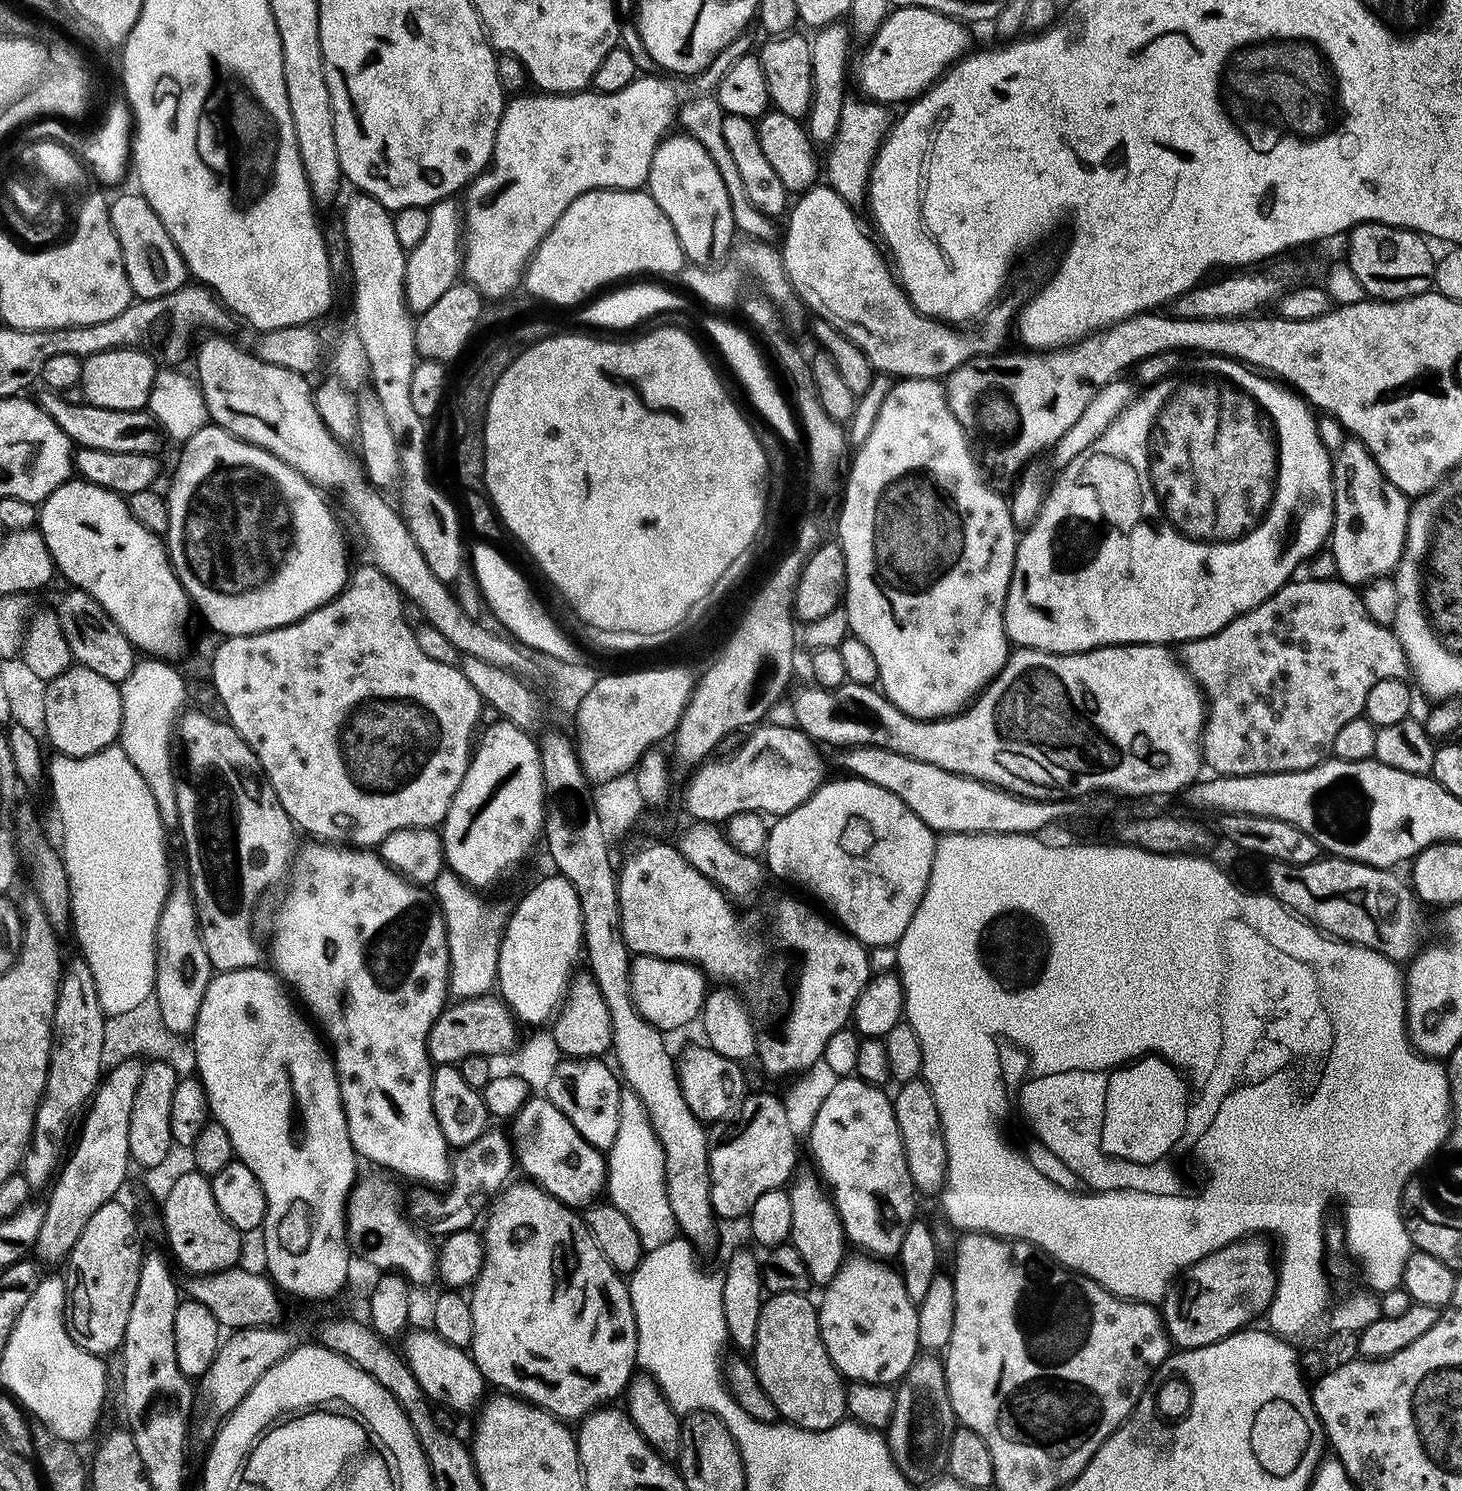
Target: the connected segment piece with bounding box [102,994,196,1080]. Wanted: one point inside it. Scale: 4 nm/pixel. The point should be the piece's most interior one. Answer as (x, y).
(139, 1033)

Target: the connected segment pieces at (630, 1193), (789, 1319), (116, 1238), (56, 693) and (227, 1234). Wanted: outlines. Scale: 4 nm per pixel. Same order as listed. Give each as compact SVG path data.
M631 1090L621 1094L621 1117L618 1134L612 1148L606 1152L608 1183L606 1196L612 1205L638 1230L638 1238L647 1250L662 1246L678 1235L674 1210L670 1210L670 1198L664 1181L664 1151L654 1132L654 1126L639 1097Z
M791 1292L790 1294L772 1294L765 1299L758 1314L756 1346L750 1353L750 1360L756 1369L756 1377L762 1390L770 1394L770 1402L774 1402L777 1413L789 1424L797 1424L799 1428L809 1428L811 1432L821 1432L845 1419L846 1384L840 1371L832 1365L830 1354L822 1342L817 1305L813 1301L811 1304L808 1298L805 1293Z
M112 1199L94 1211L90 1220L86 1222L85 1229L78 1235L77 1244L74 1245L66 1257L66 1265L68 1264L69 1270L72 1271L72 1284L70 1280L70 1287L66 1292L66 1323L68 1325L68 1333L71 1334L78 1346L82 1346L82 1350L92 1352L95 1356L101 1358L107 1357L107 1352L114 1351L115 1353L121 1347L123 1336L126 1334L126 1322L130 1315L130 1306L134 1299L134 1292L138 1287L139 1268L142 1257L142 1249L140 1250L140 1244L136 1241L136 1220L132 1217L131 1210L126 1205L119 1204L119 1202L119 1199Z
M73 666L67 668L58 678L47 681L46 692L46 730L47 743L56 747L62 756L89 756L103 748L113 747L117 743L122 726L122 698L117 684L110 678L102 678L95 670Z
M194 1171L182 1176L162 1202L164 1232L176 1260L188 1274L220 1272L233 1267L240 1256L241 1233L218 1210L214 1202L212 1181L202 1172Z

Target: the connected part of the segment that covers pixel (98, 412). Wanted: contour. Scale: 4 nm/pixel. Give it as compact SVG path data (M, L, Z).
M44 390L38 396L40 408L72 439L80 448L110 450L117 454L155 453L160 444L161 433L148 410L106 410L106 406L94 406L87 402L70 402L59 391Z

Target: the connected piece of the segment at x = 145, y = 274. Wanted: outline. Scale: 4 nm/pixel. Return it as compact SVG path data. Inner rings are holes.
M132 190L125 196L111 201L108 213L114 226L114 234L118 238L118 246L122 246L122 262L126 270L126 278L132 287L133 297L149 300L162 298L174 290L183 288L189 279L188 267L184 265L178 246L170 238L166 226L154 214L154 210L146 202L139 191Z

